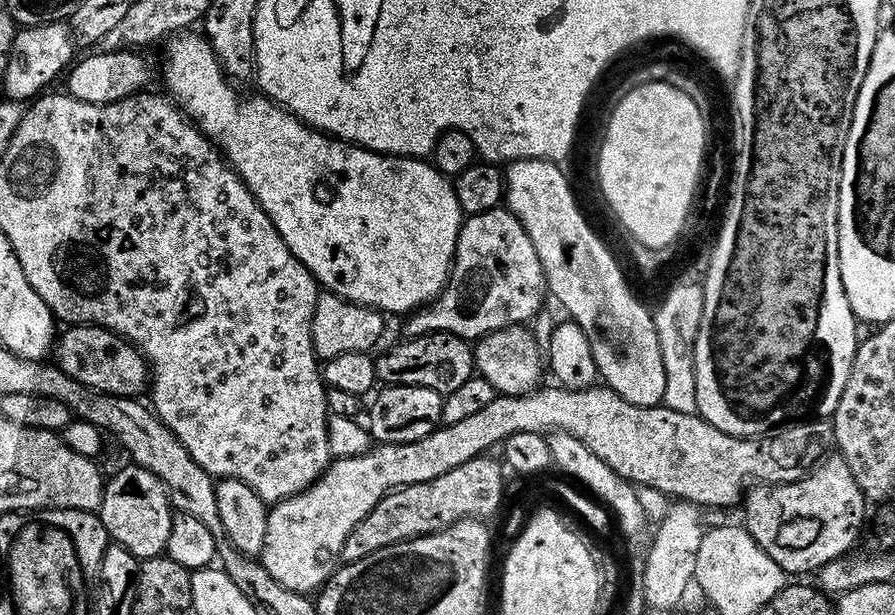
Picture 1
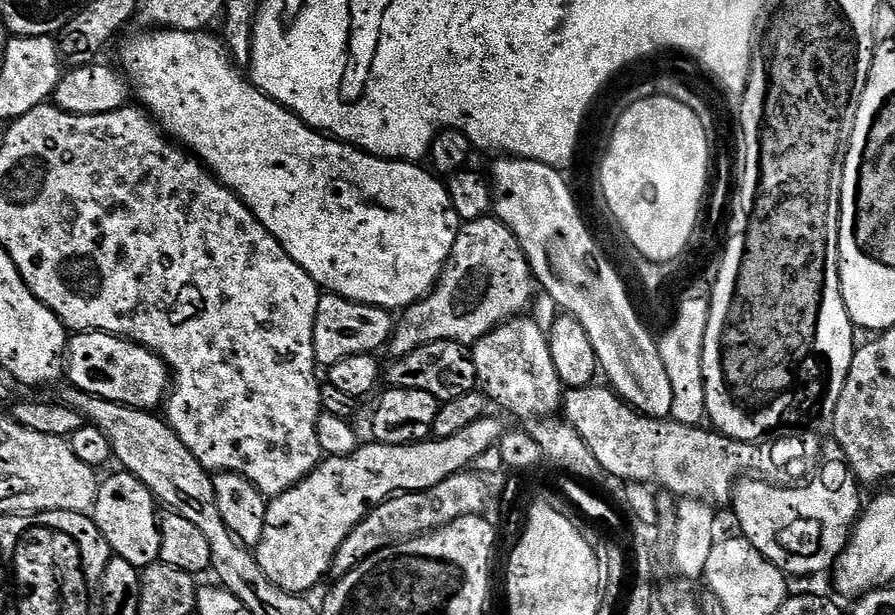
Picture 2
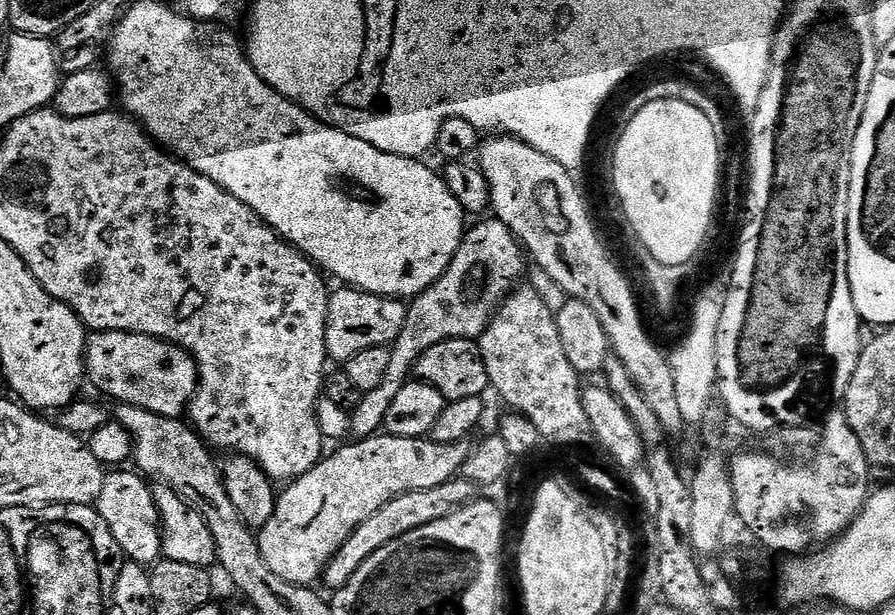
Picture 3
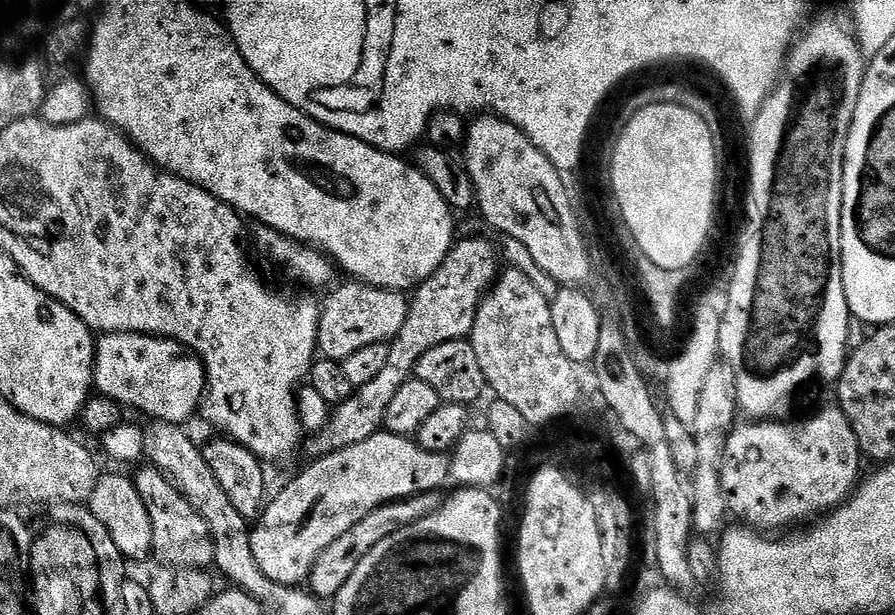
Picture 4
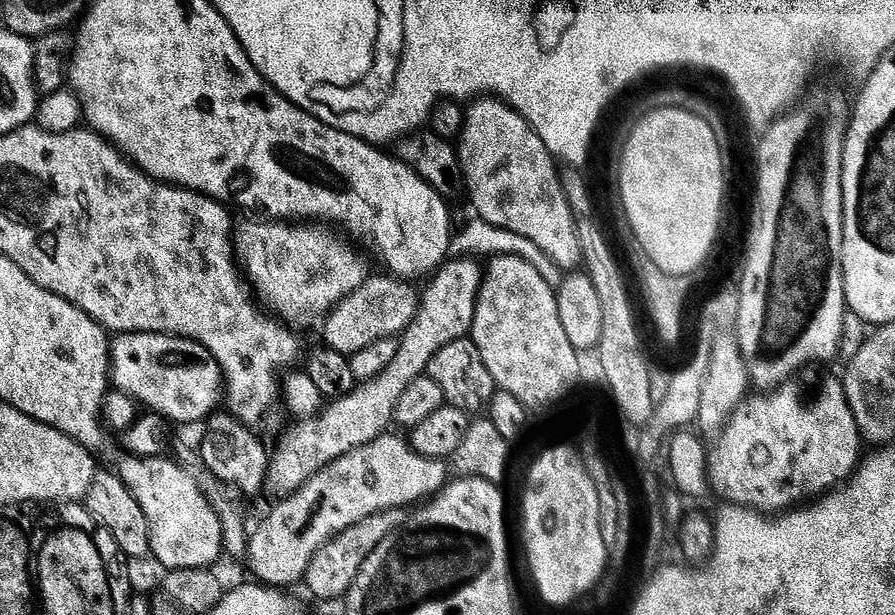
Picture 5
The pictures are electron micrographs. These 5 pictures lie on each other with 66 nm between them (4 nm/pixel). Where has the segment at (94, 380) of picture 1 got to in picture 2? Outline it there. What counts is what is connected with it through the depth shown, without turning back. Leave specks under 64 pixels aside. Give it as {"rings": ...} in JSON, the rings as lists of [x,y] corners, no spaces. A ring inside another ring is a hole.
{"rings":[[[76,332],[71,337],[66,348],[66,378],[69,385],[79,385],[86,394],[97,395],[98,398],[106,398],[110,402],[124,404],[128,408],[143,408],[145,410],[156,410],[156,407],[165,403],[170,391],[170,369],[160,355],[152,349],[138,344],[134,340],[123,336],[113,336],[111,332]]]}

